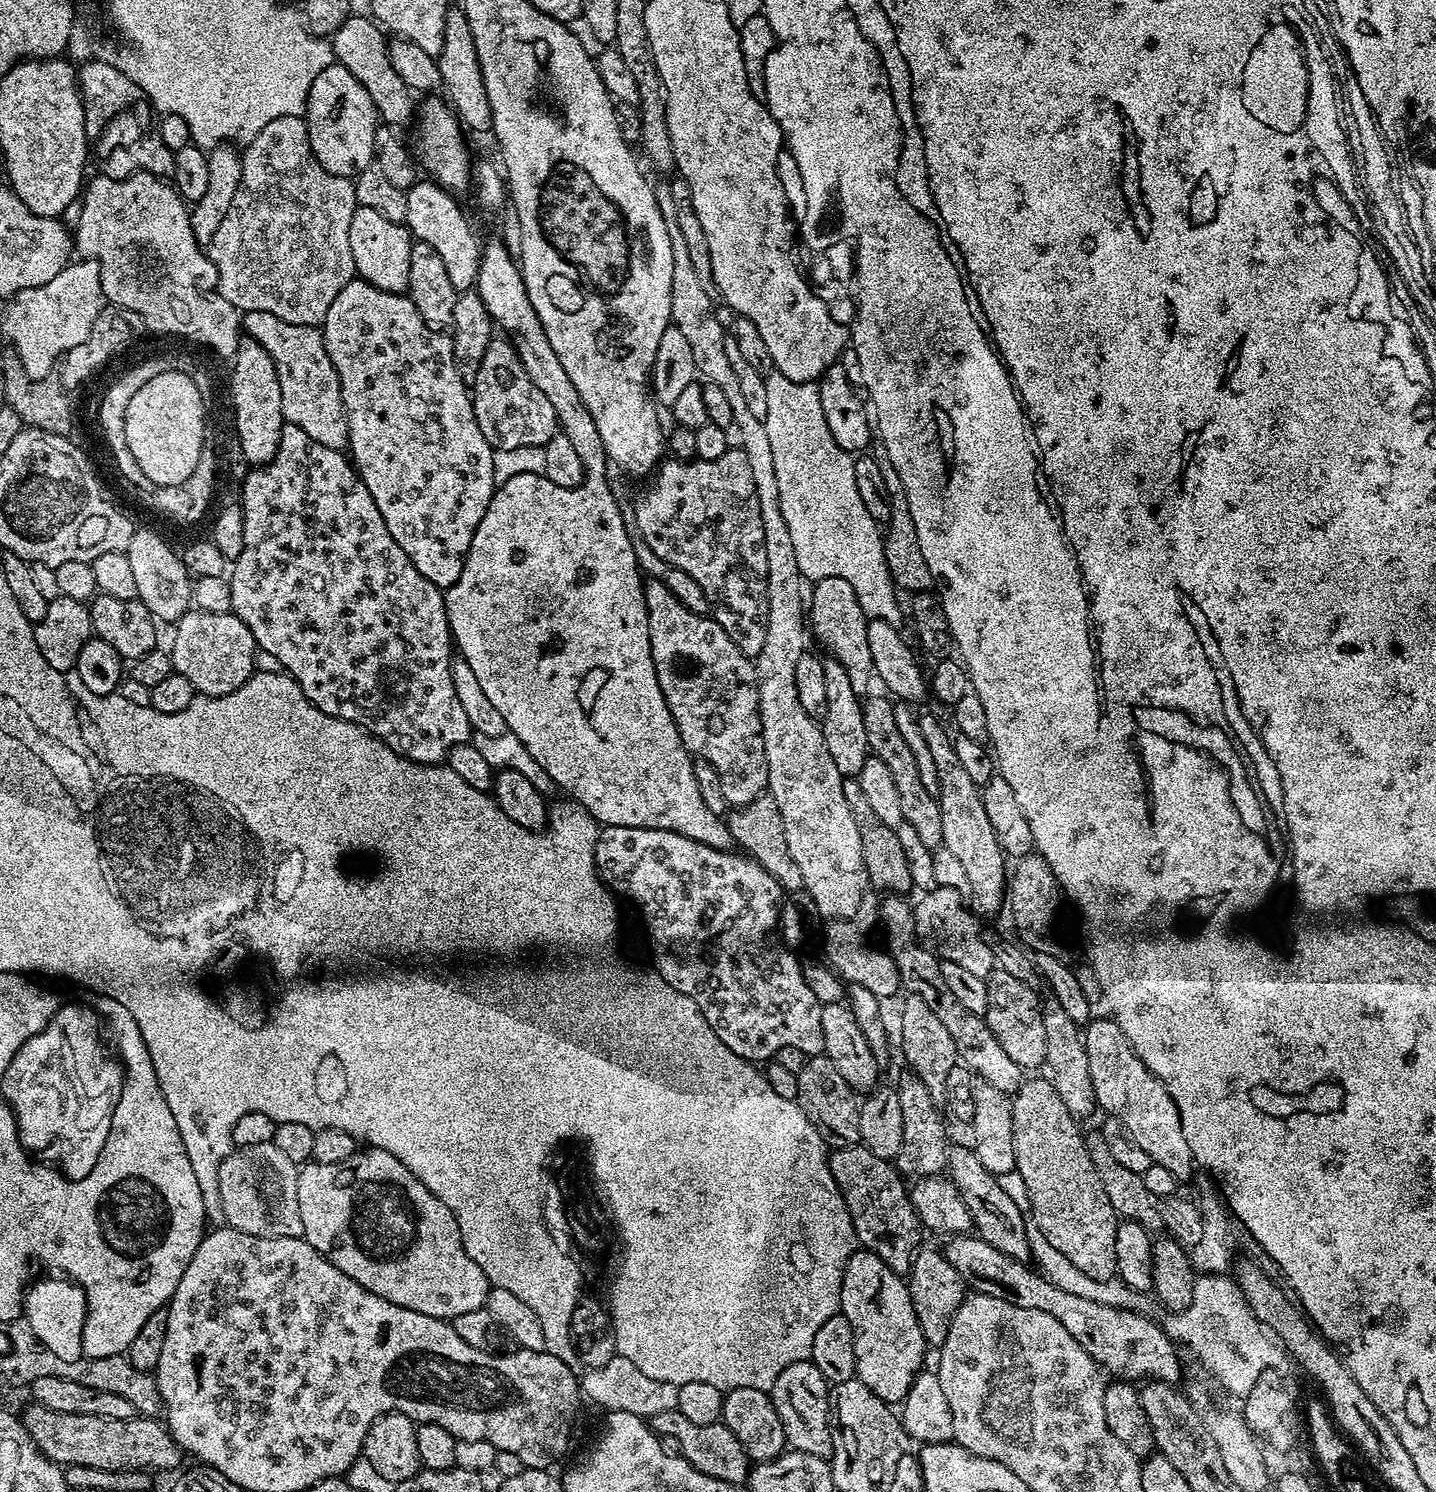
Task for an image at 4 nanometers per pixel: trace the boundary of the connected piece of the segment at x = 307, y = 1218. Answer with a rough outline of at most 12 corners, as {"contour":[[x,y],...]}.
{"contour":[[368,1148],[297,1171],[302,1239],[449,1322],[487,1305],[454,1214]]}

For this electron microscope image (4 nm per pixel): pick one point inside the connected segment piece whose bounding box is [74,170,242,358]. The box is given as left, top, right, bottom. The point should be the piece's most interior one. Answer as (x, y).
(137, 228)

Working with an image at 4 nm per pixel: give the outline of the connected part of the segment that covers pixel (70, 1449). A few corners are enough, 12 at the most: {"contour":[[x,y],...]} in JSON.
{"contour":[[35,1402],[24,1429],[46,1459],[168,1472],[182,1453],[159,1419],[62,1414]]}

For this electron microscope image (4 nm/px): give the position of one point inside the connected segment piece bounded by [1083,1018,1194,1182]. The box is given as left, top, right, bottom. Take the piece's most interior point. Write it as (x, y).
(1125, 1088)

